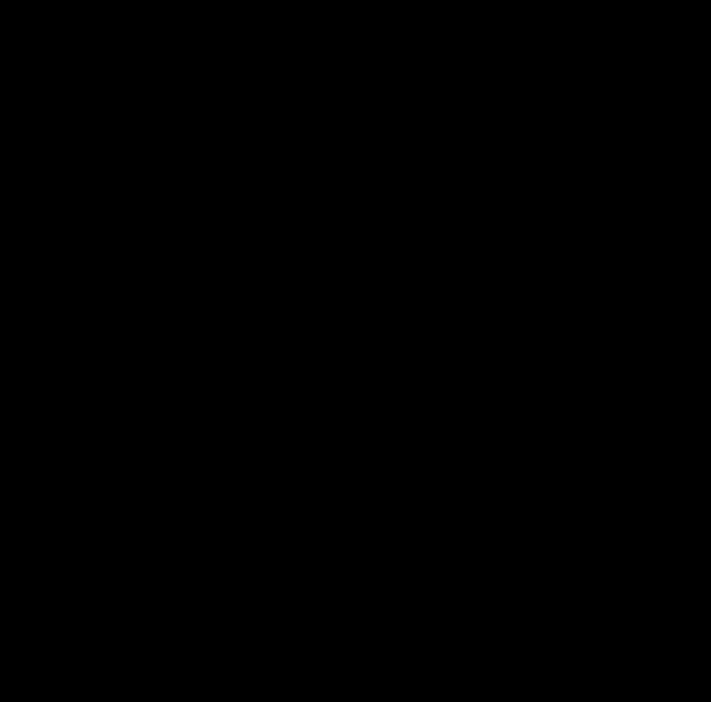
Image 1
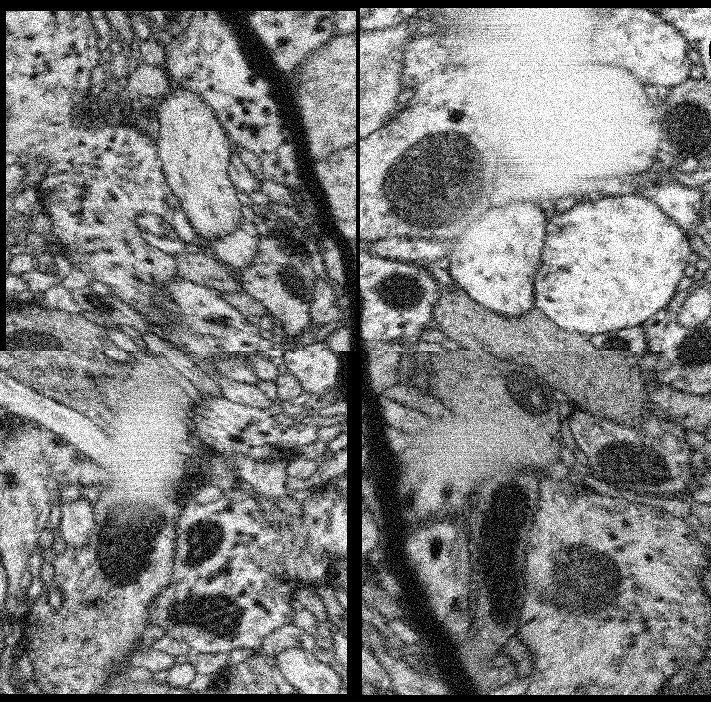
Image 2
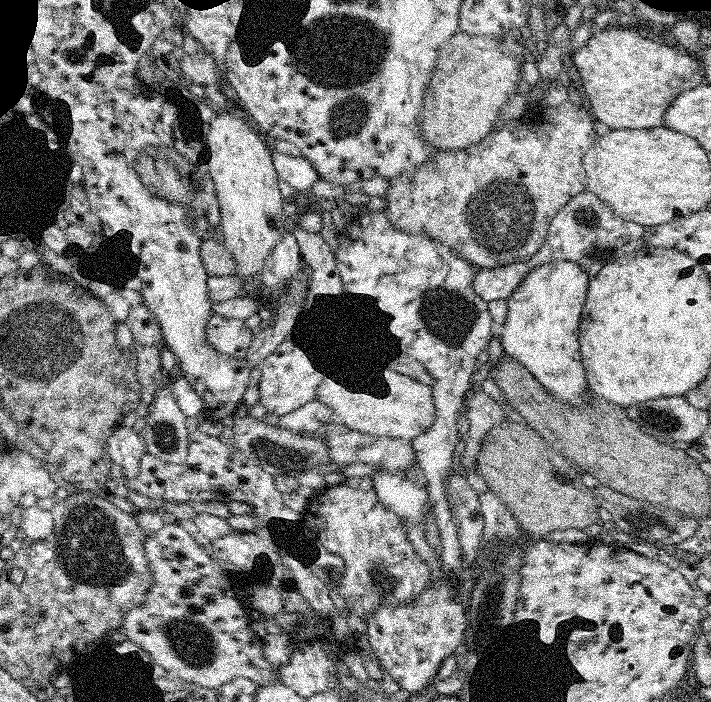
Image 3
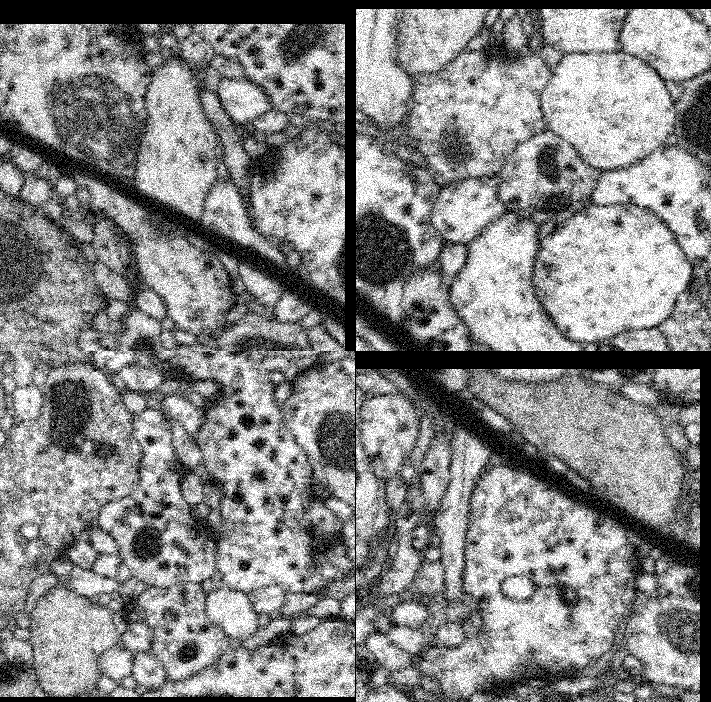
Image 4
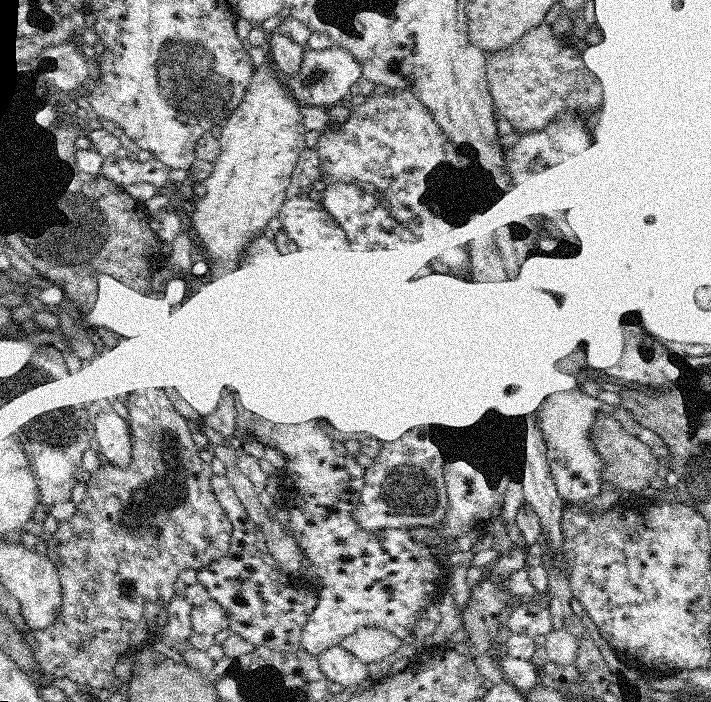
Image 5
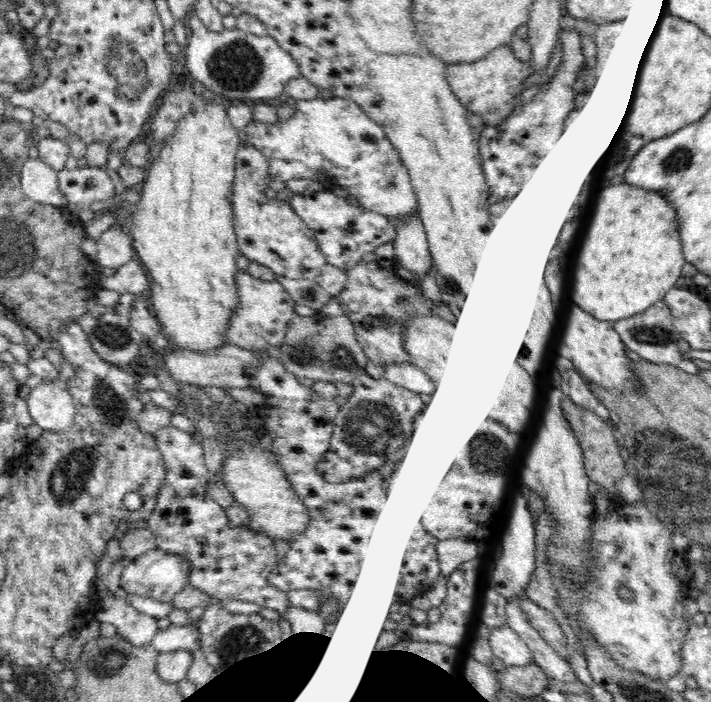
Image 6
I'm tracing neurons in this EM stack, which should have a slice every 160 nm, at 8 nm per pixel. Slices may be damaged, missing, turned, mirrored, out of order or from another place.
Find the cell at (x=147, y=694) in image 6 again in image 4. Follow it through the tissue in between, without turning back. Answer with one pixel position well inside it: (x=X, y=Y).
(x=69, y=634)

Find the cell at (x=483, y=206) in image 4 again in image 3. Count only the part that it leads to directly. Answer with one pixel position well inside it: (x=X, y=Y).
(x=497, y=284)

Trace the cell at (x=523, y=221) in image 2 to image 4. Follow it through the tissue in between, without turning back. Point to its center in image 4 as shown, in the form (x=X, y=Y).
(x=494, y=292)

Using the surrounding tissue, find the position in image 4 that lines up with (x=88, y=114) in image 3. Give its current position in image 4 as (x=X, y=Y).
(x=20, y=61)

